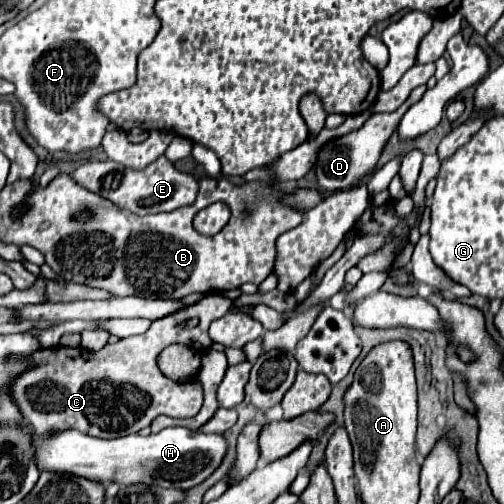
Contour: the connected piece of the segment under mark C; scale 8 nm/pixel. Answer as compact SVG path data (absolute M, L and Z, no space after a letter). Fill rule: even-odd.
M212 293L206 299L190 305L186 313L176 313L174 317L154 321L150 325L150 331L136 337L122 339L114 345L106 345L96 353L90 353L82 347L78 349L52 347L52 349L38 351L34 353L34 363L38 363L38 367L28 369L24 377L18 377L18 381L14 381L14 385L10 387L12 395L18 401L22 415L30 421L30 425L38 433L38 437L62 429L78 429L86 435L114 439L114 437L138 433L150 423L152 423L152 433L176 425L188 429L200 429L218 409L216 389L222 383L224 373L228 369L226 355L222 351L209 349L214 341L208 335L208 327L212 321L220 319L230 309L230 305L232 305L230 299ZM194 317L198 319L196 327L192 329L182 327L184 321ZM172 343L186 343L197 351L206 351L208 382L200 383L198 379L188 379L178 383L160 373L156 365L156 357L164 347ZM158 415L192 417L192 419L172 419L172 417L158 417Z

